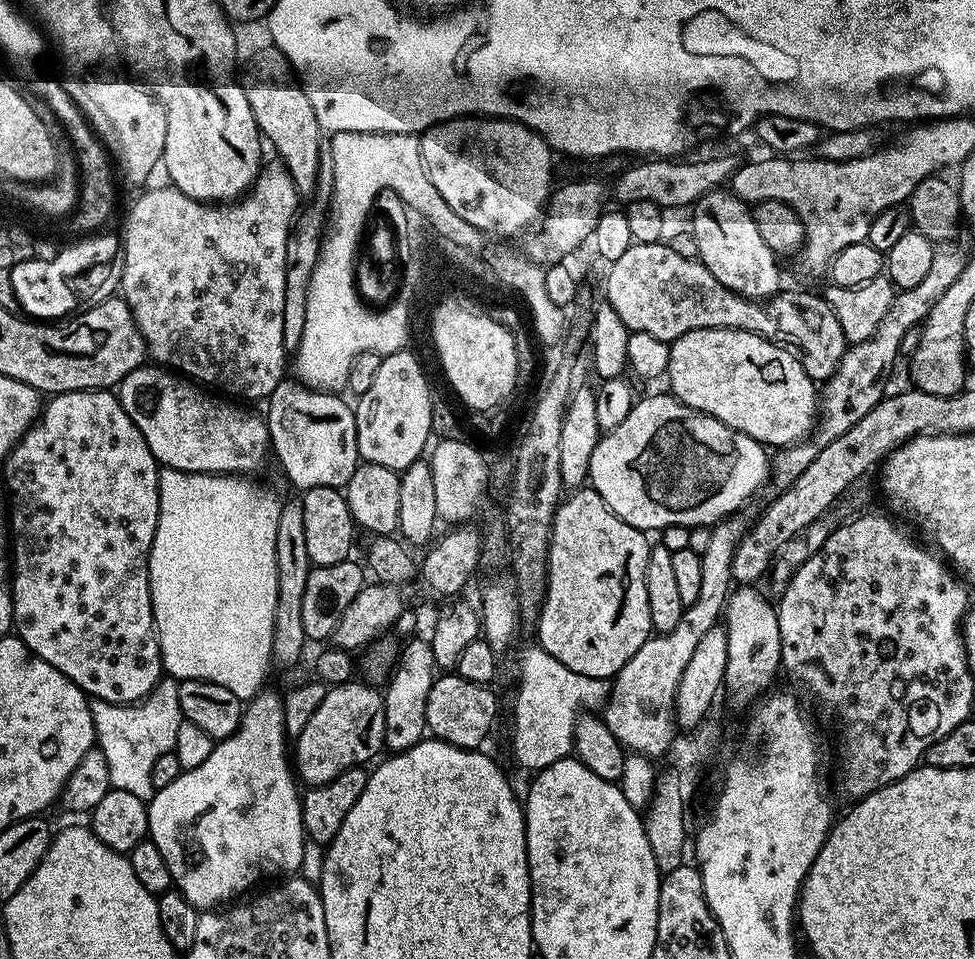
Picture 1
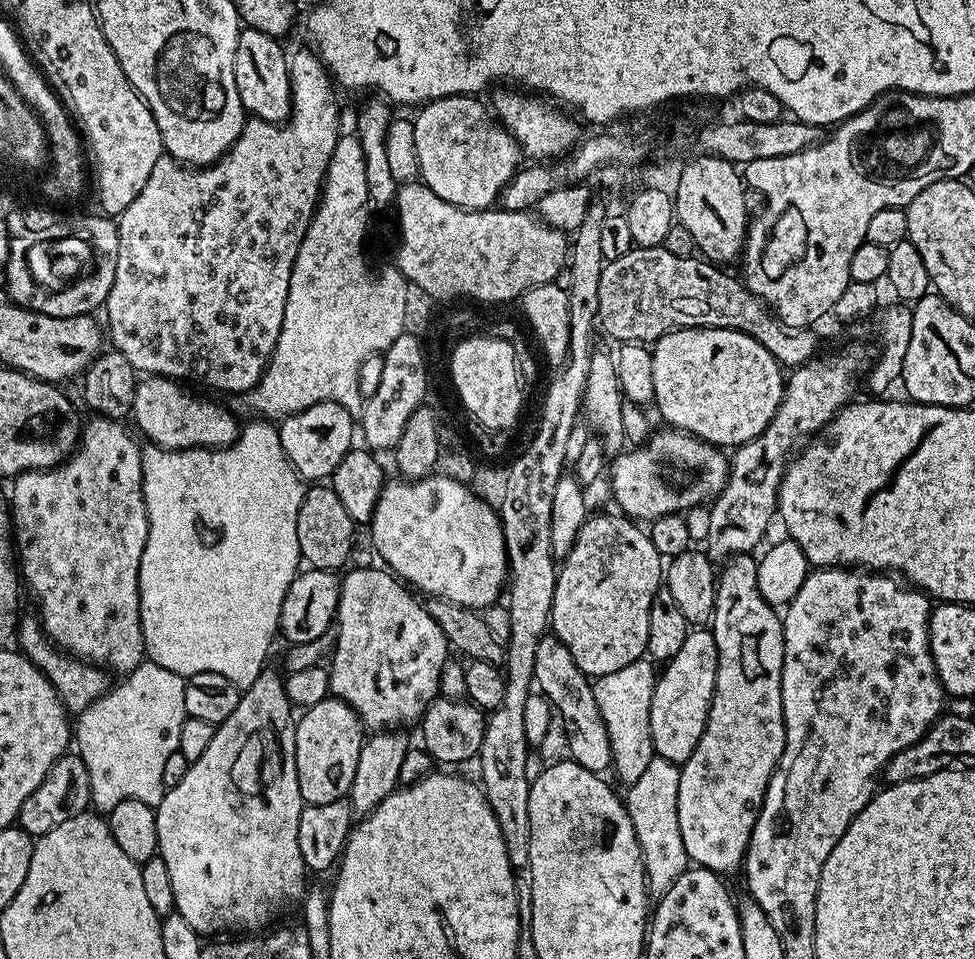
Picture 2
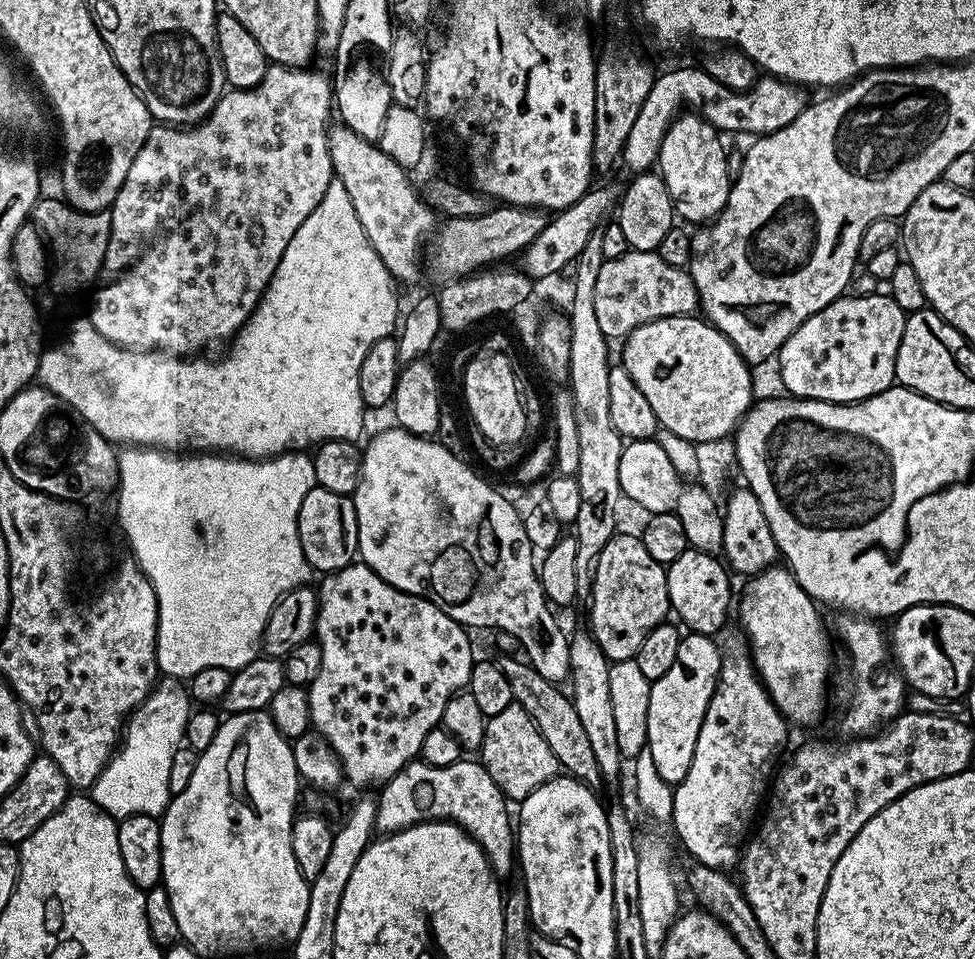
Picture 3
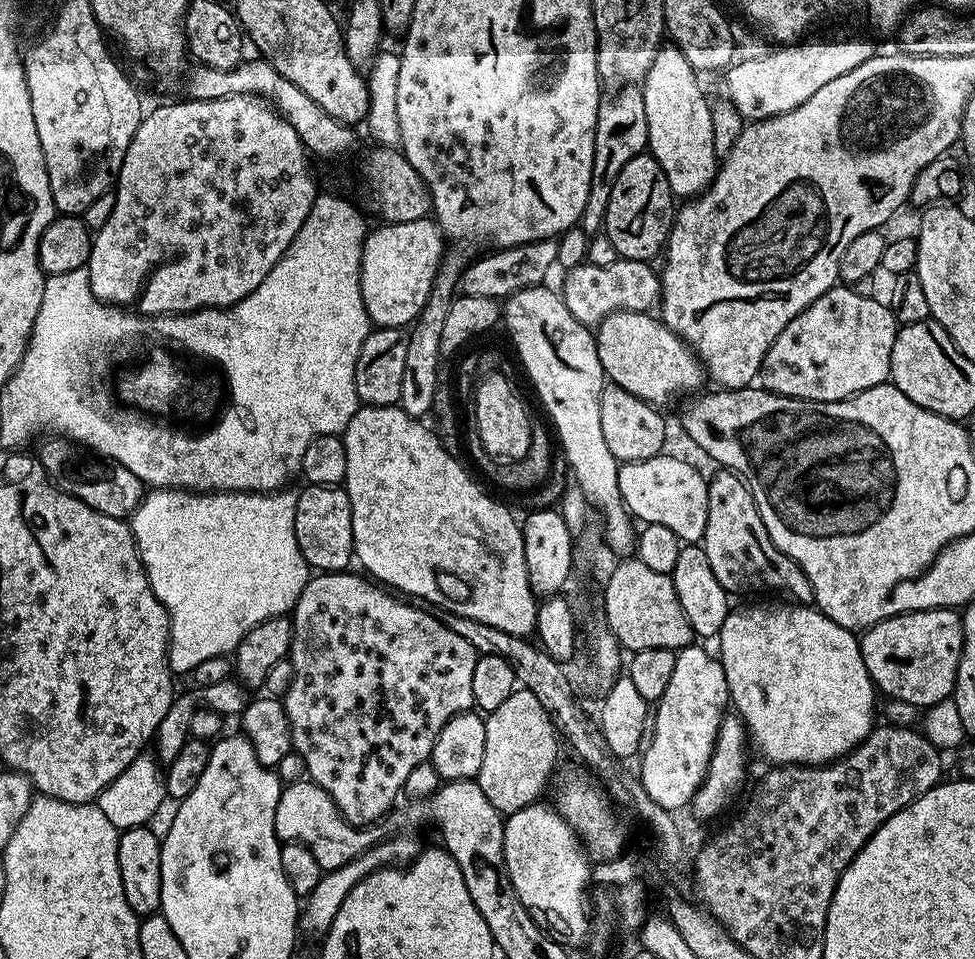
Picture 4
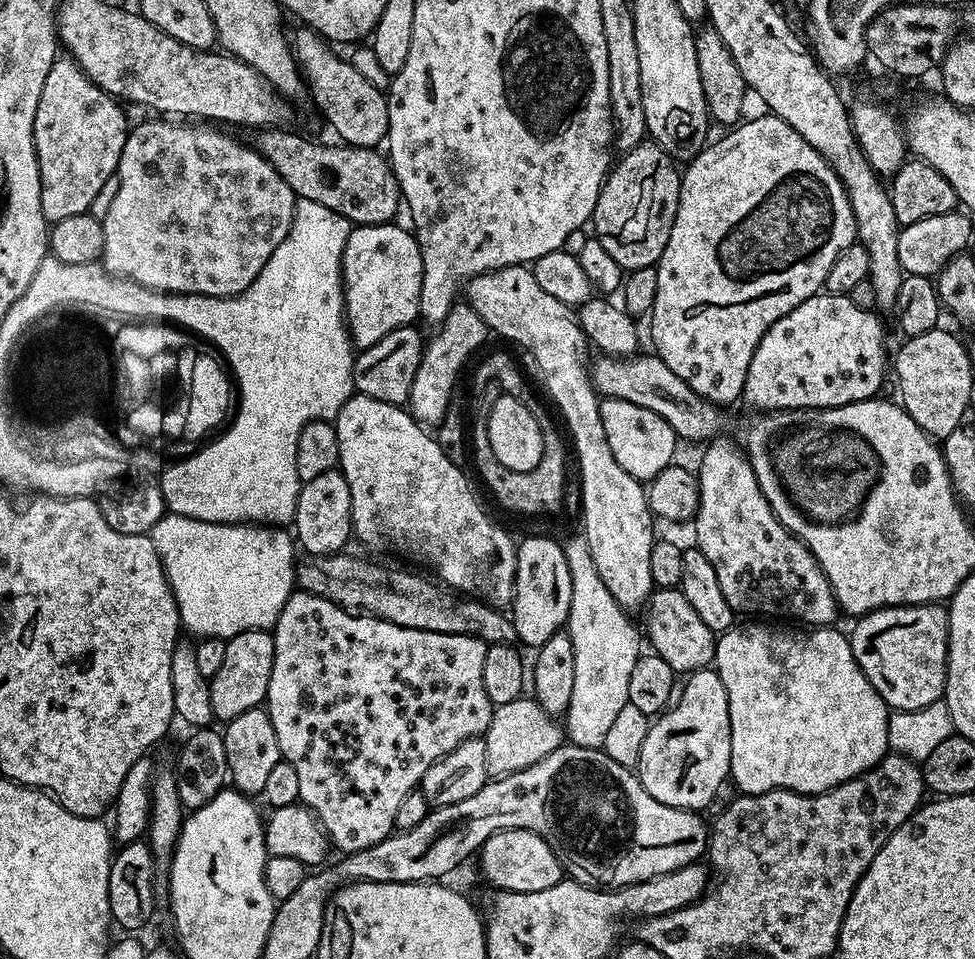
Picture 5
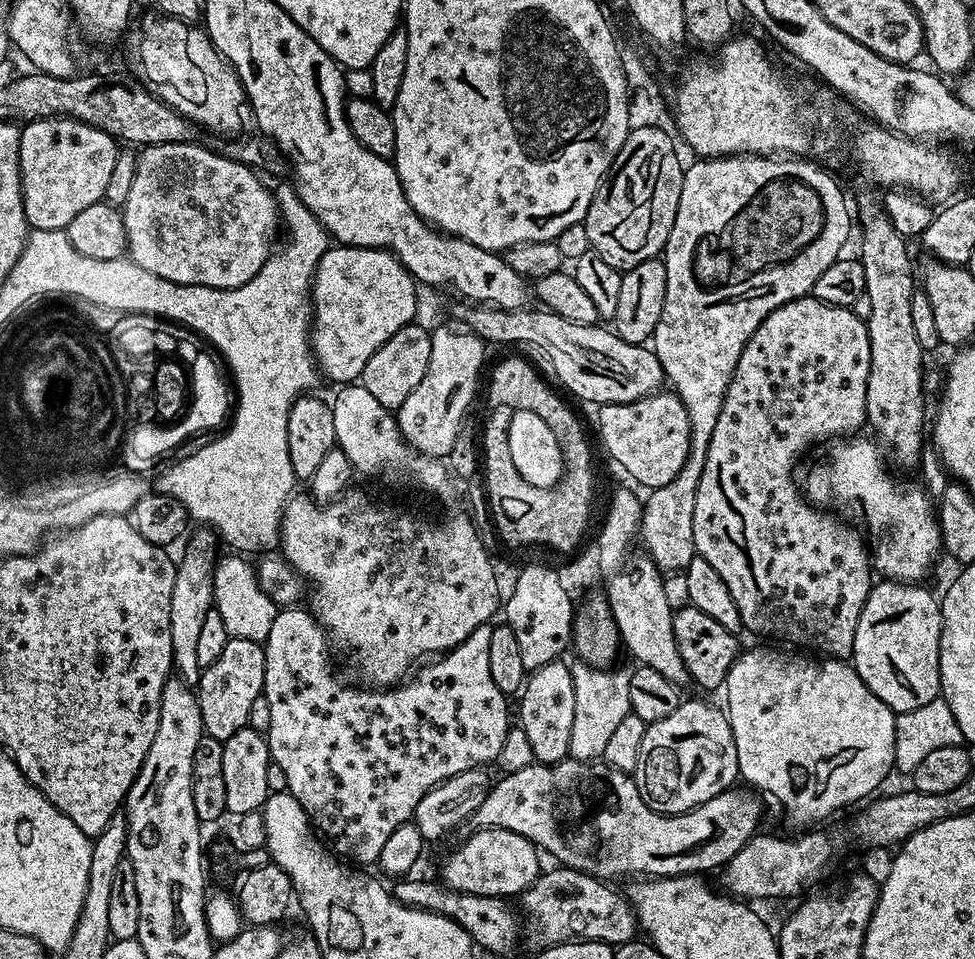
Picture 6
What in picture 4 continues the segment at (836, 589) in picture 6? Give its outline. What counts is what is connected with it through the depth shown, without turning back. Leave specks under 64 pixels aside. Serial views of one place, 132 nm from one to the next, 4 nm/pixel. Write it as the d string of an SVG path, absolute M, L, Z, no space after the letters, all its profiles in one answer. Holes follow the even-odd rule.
M837 286L806 306L806 310L802 310L802 314L795 316L786 330L778 334L760 367L759 383L770 392L799 400L849 400L851 396L885 383L891 377L897 331L896 316L885 301L883 304L876 296L858 294L852 286ZM731 470L717 471L716 477L708 480L708 517L706 518L706 534L702 541L702 547L706 558L710 558L710 570L714 570L714 578L722 582L722 586L730 594L736 592L760 592L764 584L773 588L776 592L785 592L785 597L796 602L808 602L812 600L812 587L802 574L800 567L792 561L774 542L770 542L770 534L766 534L766 526L756 509L756 503L748 485Z

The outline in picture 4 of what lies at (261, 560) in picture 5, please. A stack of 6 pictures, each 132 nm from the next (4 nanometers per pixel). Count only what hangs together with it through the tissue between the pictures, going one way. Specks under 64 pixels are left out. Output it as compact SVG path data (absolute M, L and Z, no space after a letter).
M158 488L149 491L144 501L137 506L130 517L132 536L136 540L136 549L140 551L140 561L144 564L144 573L148 576L154 594L164 604L170 621L170 643L168 646L168 664L173 673L191 674L206 658L218 658L235 653L242 638L254 626L266 622L275 616L288 616L296 607L302 590L310 579L310 569L306 558L300 553L298 538L294 530L294 514L296 513L295 491L278 492L186 492L183 488Z

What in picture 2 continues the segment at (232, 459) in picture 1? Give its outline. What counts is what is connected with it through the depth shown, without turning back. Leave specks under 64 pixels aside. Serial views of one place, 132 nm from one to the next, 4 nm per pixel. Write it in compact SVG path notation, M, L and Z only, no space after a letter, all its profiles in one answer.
M145 377L136 386L132 418L157 447L168 449L229 447L240 433L240 424L222 406L188 392L169 377Z

